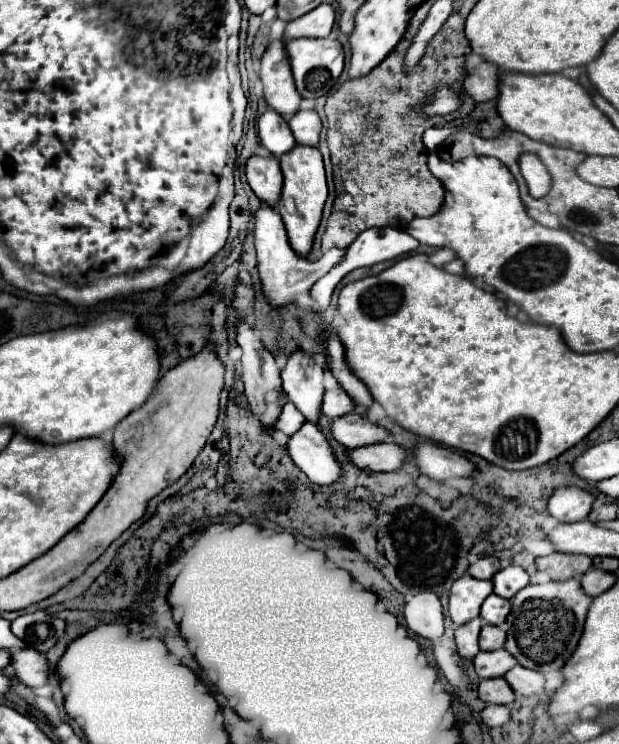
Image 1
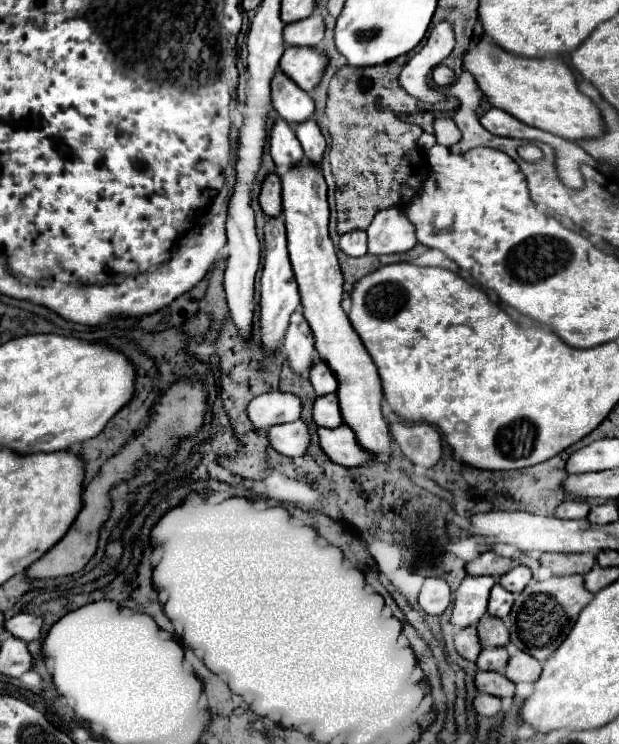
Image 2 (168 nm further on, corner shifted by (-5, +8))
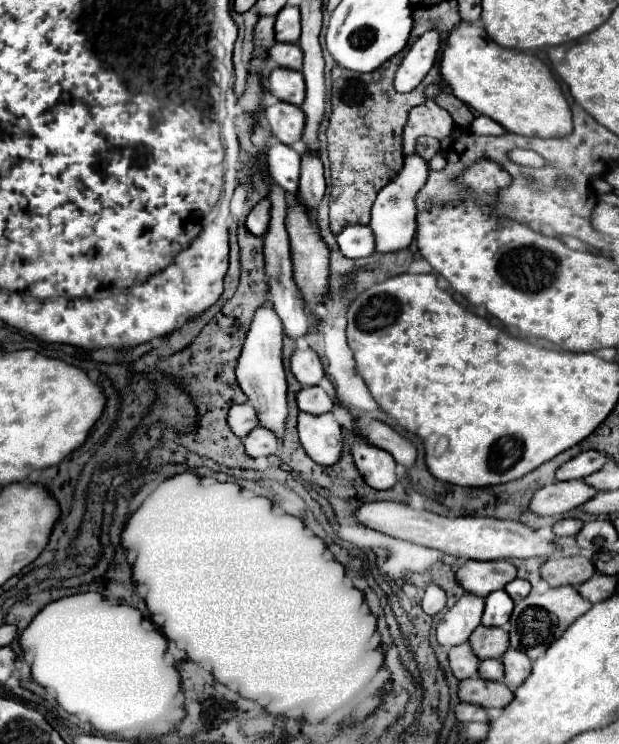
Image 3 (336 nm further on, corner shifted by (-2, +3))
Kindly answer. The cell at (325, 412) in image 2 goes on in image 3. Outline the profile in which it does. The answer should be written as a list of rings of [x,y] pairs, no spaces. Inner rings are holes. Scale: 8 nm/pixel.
[[[315,385],[315,387],[303,387],[297,393],[297,405],[301,411],[321,415],[333,409],[333,399],[321,385]]]

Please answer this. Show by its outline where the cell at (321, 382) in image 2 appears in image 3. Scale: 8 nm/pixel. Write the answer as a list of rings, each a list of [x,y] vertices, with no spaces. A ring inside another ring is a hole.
[[[297,347],[291,353],[291,373],[303,387],[319,385],[325,377],[321,359],[311,347]]]

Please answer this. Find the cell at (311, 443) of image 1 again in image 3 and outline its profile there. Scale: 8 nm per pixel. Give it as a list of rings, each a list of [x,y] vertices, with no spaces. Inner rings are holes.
[[[255,427],[245,439],[243,439],[243,445],[245,445],[245,451],[249,457],[267,457],[267,455],[273,455],[275,453],[275,447],[277,447],[277,437],[263,429],[263,427]]]

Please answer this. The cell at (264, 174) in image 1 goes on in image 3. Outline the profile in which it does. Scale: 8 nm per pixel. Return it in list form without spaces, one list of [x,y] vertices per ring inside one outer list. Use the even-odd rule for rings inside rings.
[[[263,199],[263,201],[257,203],[257,205],[253,207],[253,211],[247,215],[247,219],[245,219],[245,229],[247,229],[251,235],[263,237],[265,231],[267,231],[267,225],[269,225],[269,213],[271,213],[269,199]]]

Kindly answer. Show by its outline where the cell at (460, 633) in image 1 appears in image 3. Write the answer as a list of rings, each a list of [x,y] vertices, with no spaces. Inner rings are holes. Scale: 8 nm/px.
[[[463,643],[459,647],[451,647],[449,649],[449,665],[451,665],[453,675],[459,681],[463,681],[463,679],[469,679],[469,677],[477,675],[479,659],[471,651],[471,645],[469,643]]]

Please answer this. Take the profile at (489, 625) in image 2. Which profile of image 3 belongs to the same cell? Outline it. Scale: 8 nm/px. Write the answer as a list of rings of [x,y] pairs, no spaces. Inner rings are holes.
[[[477,627],[469,639],[473,653],[483,659],[499,659],[509,649],[509,633],[501,627]]]

